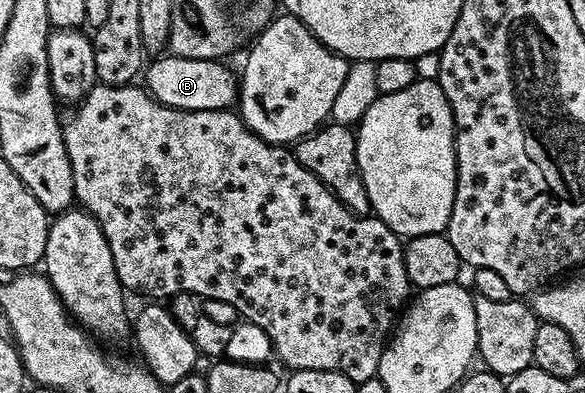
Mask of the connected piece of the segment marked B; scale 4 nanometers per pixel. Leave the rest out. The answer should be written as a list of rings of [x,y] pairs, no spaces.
[[[162,54],[148,64],[143,71],[143,86],[150,91],[163,105],[171,105],[171,109],[187,109],[188,111],[227,111],[238,102],[239,79],[224,67],[224,62],[215,59],[192,59],[178,55]]]

